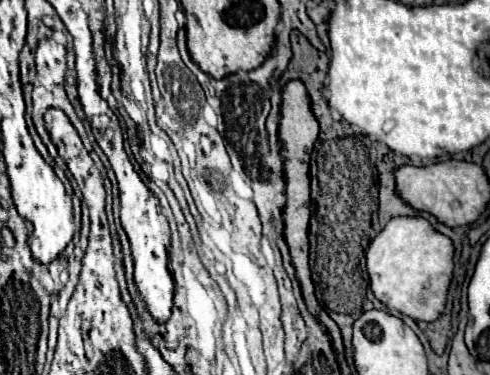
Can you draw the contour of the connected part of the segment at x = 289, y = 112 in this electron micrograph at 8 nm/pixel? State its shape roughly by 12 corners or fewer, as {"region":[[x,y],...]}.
{"region":[[301,80],[287,82],[279,140],[287,174],[285,240],[303,298],[319,316],[309,268],[309,160],[319,136]]}

